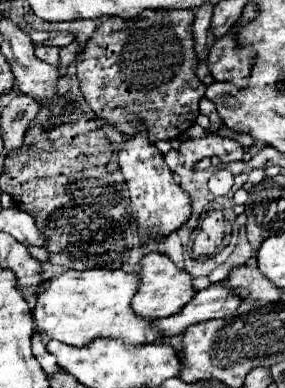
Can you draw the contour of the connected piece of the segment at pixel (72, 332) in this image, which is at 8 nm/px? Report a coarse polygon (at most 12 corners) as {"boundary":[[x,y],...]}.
{"boundary":[[67,270],[41,286],[41,334],[155,342],[137,316],[139,274]]}

